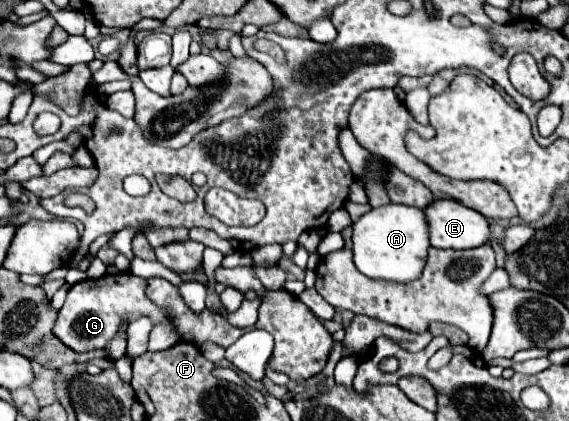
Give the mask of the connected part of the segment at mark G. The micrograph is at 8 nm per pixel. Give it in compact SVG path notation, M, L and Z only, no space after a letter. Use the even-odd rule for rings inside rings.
M106 273L104 277L98 279L84 279L70 287L68 297L58 313L54 333L70 349L78 353L86 353L106 347L116 337L122 323L132 323L138 317L148 317L154 325L164 321L174 323L170 311L166 307L156 305L146 295L146 287L148 281L132 273Z

